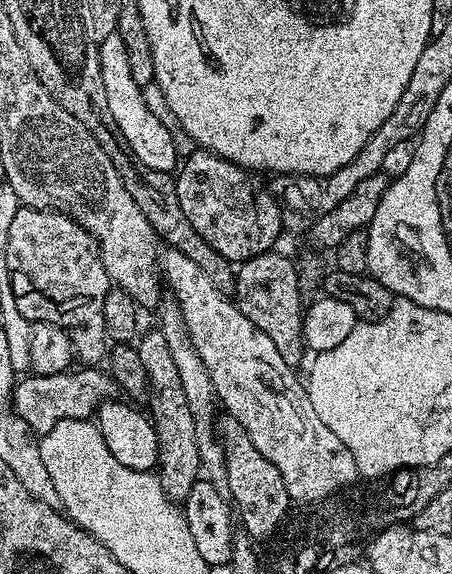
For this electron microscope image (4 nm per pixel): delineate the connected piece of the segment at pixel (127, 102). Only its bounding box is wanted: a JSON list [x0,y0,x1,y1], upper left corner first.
[96,34,180,173]

